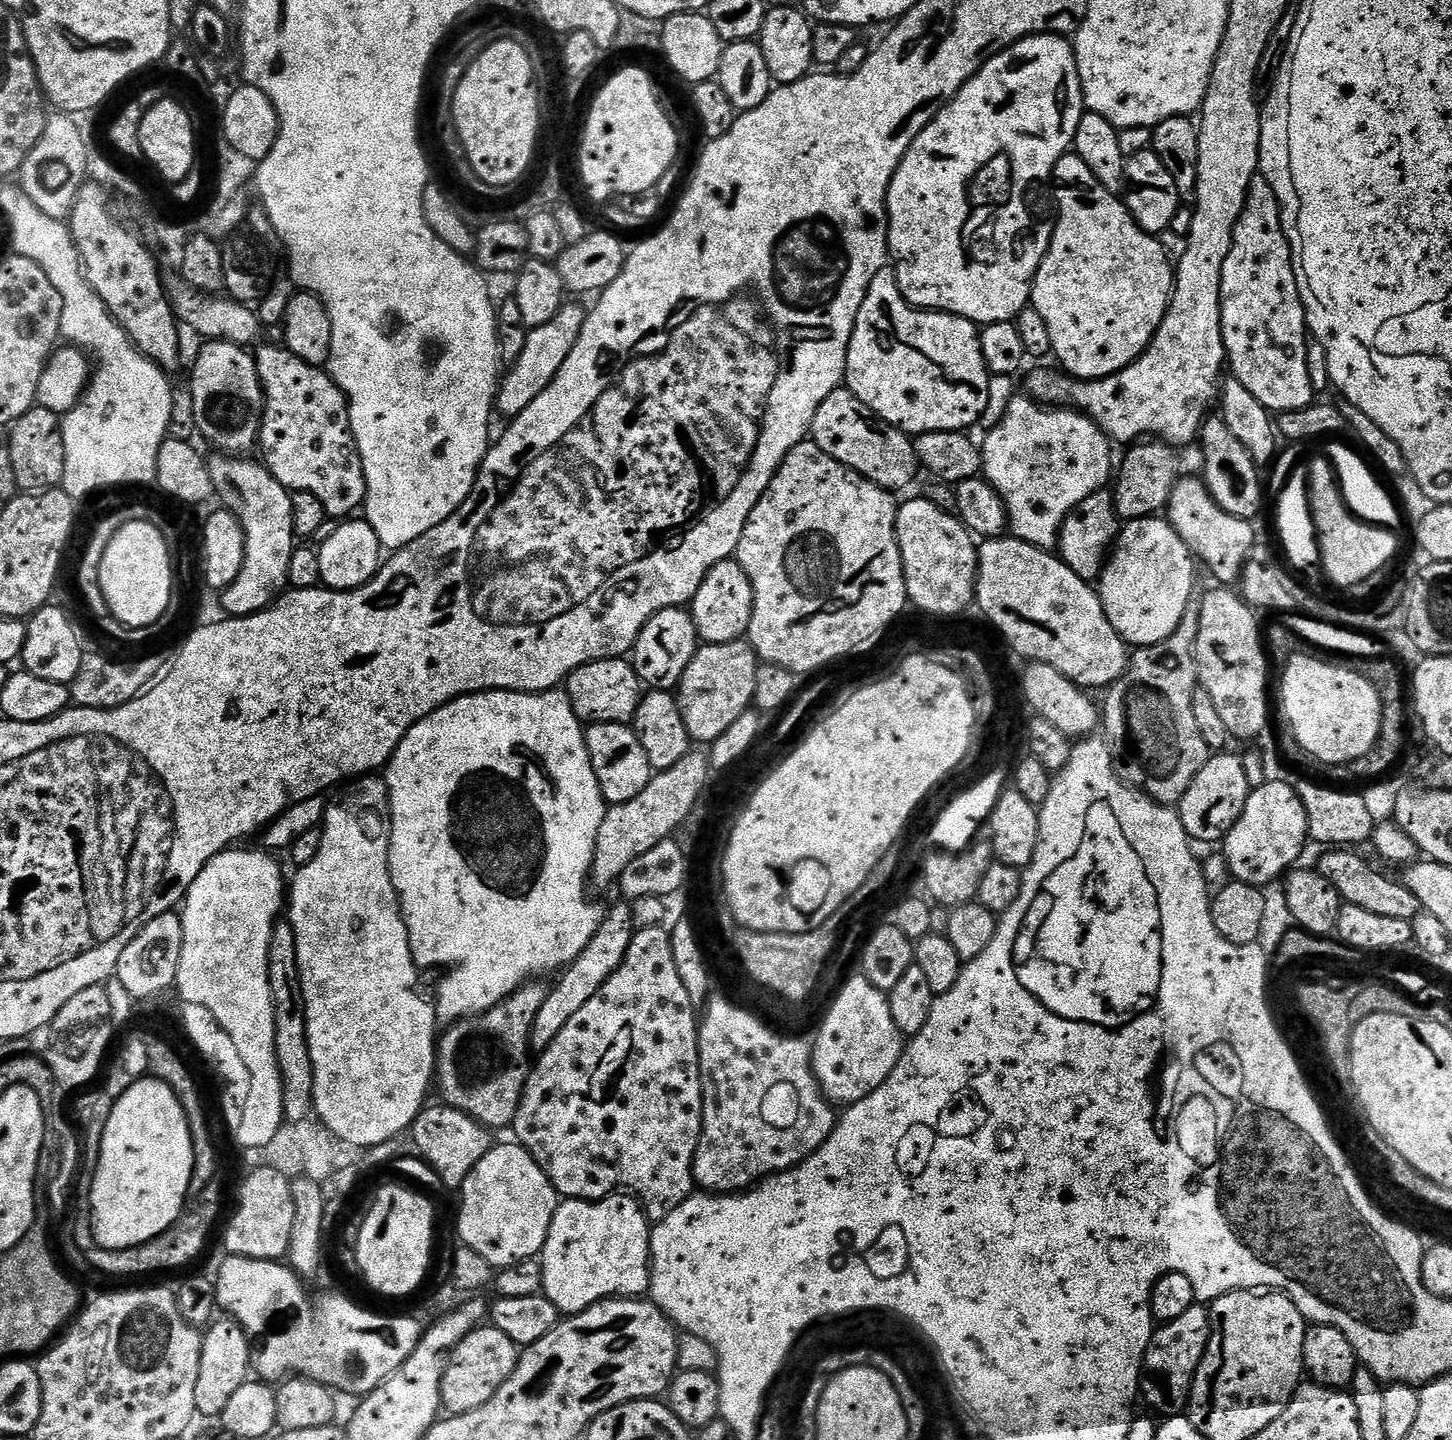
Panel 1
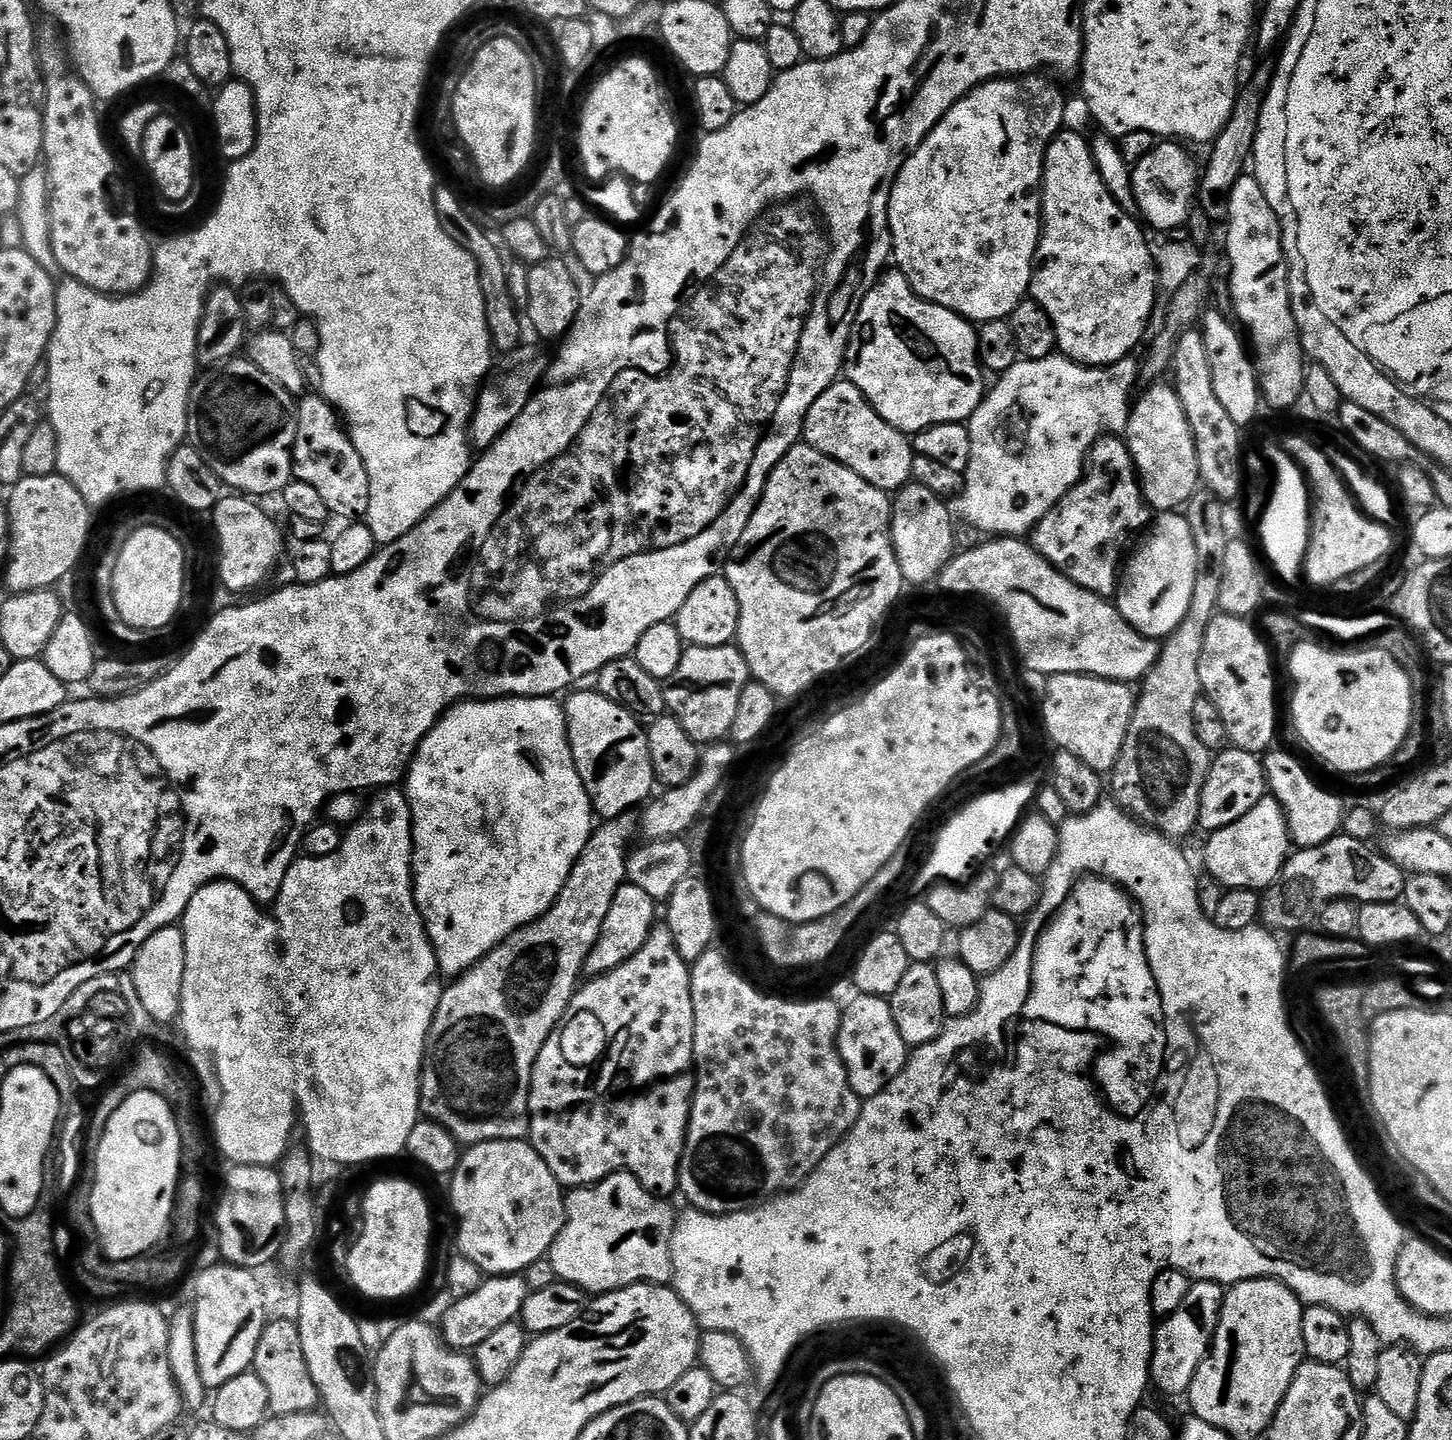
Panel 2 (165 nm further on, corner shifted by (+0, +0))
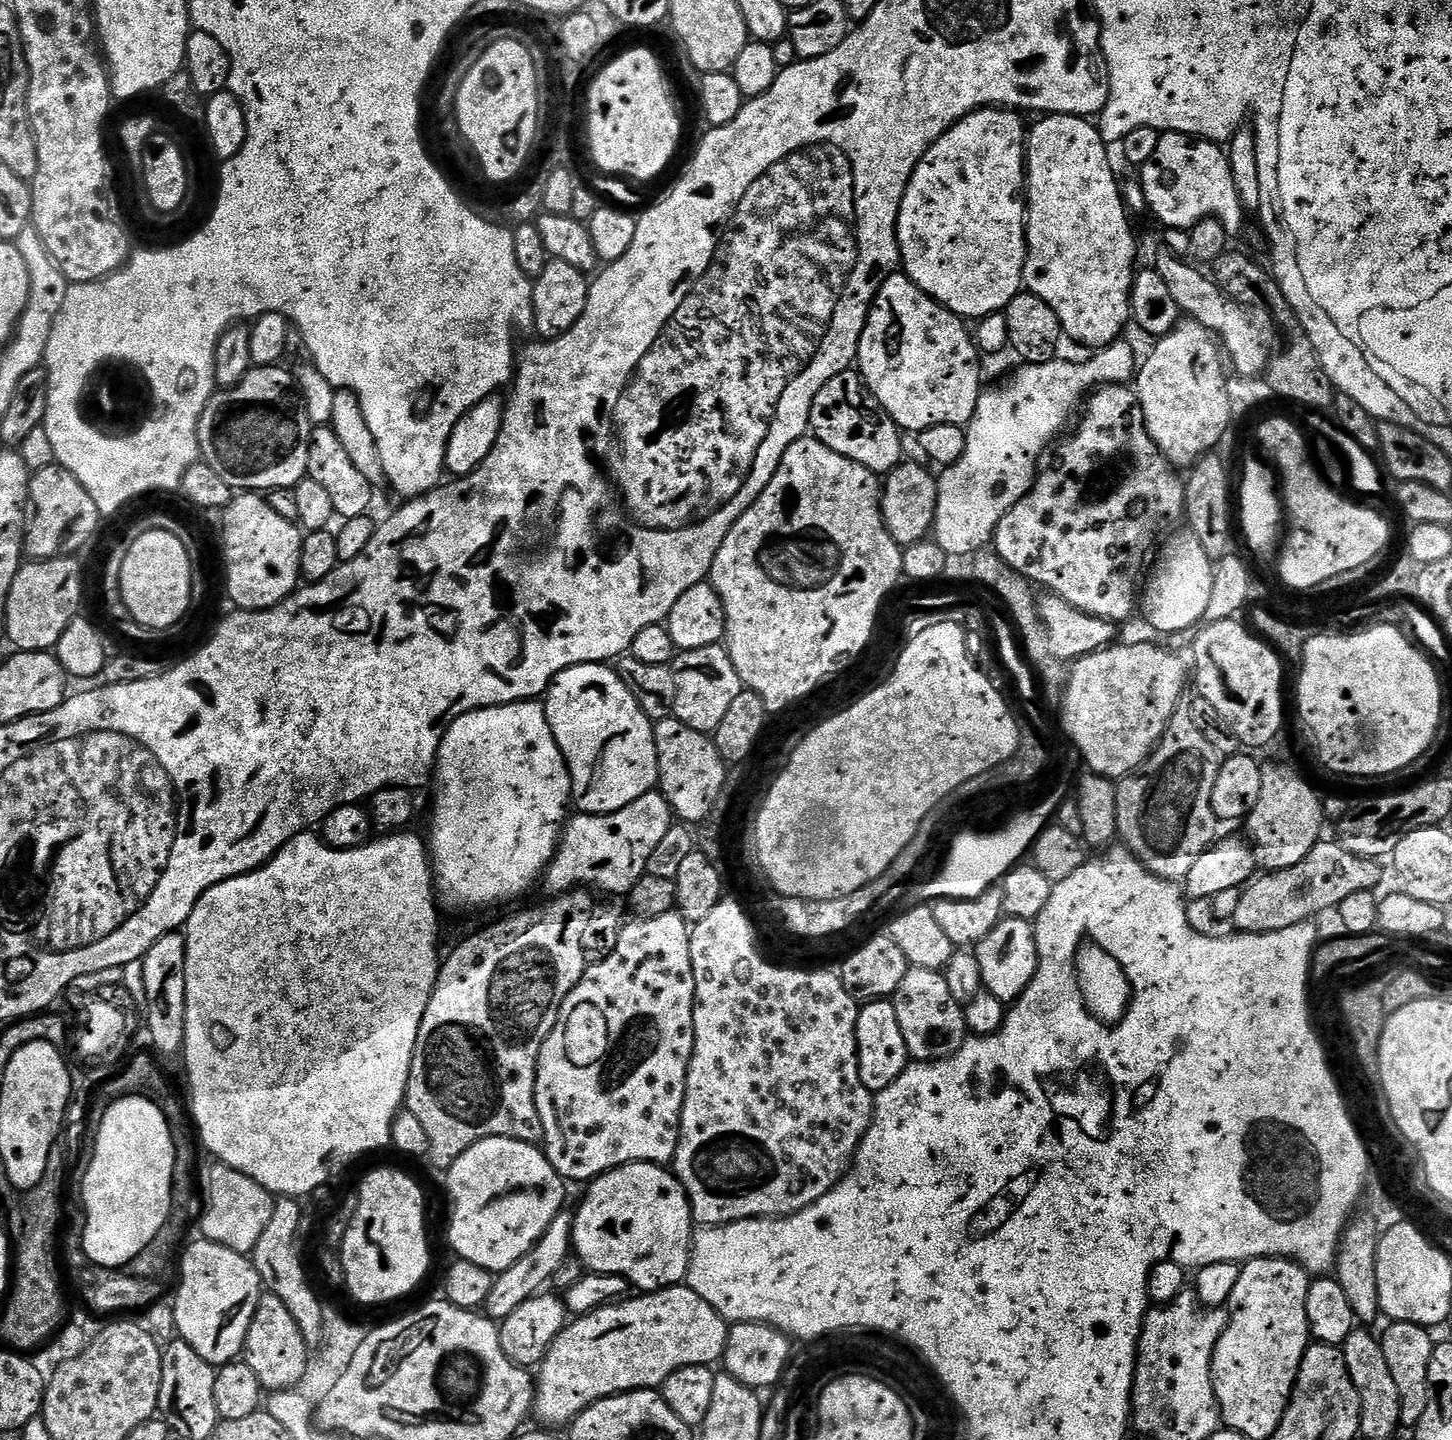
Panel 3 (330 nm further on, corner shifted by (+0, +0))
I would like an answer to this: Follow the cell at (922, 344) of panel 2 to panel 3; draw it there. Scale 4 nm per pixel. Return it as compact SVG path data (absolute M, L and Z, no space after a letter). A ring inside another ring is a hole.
M897 274L886 278L884 284L879 285L876 290L876 297L872 299L872 308L868 311L868 321L862 330L862 338L858 346L858 354L856 355L856 364L858 371L865 384L872 391L872 397L879 402L881 408L888 413L888 417L900 427L905 433L922 433L930 426L942 426L943 424L958 424L961 426L967 425L971 420L974 410L978 406L978 398L982 391L980 385L980 360L982 361L981 353L976 347L976 342L971 331L964 329L965 321L961 317L954 315L953 312L937 304L931 300L909 276Z

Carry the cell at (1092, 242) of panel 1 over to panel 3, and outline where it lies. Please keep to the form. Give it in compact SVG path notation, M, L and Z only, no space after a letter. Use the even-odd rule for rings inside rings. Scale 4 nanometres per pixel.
M1045 115L1036 125L1031 125L1026 136L1026 231L1028 234L1028 261L1024 263L1024 288L1033 292L1054 314L1058 314L1063 335L1091 350L1099 350L1121 339L1124 327L1129 327L1132 315L1132 278L1138 271L1136 264L1136 236L1132 233L1132 224L1128 221L1128 212L1124 209L1124 200L1120 197L1120 184L1116 181L1116 172L1108 161L1109 145L1100 136L1099 127L1091 119L1083 116Z

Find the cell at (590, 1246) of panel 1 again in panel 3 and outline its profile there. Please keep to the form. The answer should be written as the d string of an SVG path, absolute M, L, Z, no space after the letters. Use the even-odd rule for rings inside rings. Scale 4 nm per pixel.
M623 1164L621 1168L603 1172L587 1188L588 1193L580 1209L574 1212L572 1247L574 1255L584 1263L589 1273L622 1276L641 1293L679 1285L687 1277L694 1235L692 1206L684 1187L667 1167L658 1164Z

